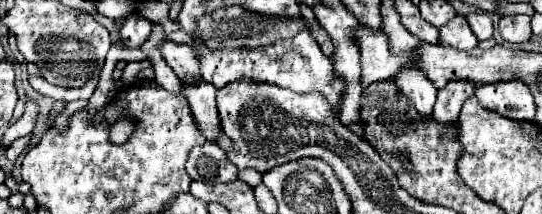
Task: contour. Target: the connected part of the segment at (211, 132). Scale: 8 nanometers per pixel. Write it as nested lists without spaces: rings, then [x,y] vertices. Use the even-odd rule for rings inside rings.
[[[201,82],[197,86],[183,84],[183,92],[185,92],[189,108],[197,120],[197,126],[201,128],[201,132],[205,134],[207,140],[215,142],[217,134],[221,132],[221,122],[219,122],[219,114],[217,114],[217,106],[215,106],[217,88],[207,82]]]

